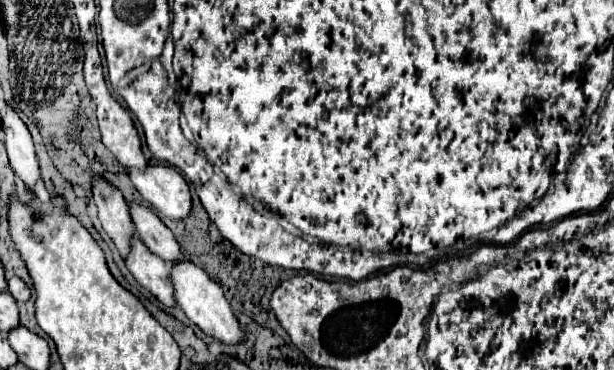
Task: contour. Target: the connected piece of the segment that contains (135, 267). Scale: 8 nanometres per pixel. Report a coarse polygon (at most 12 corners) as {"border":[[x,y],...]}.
{"border":[[142,247],[126,267],[134,279],[162,305],[176,307],[170,267]]}

